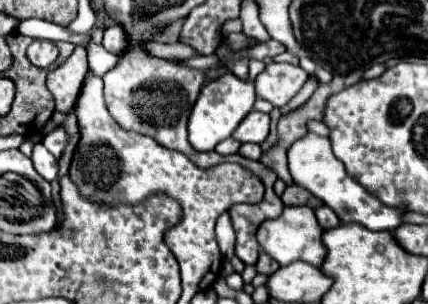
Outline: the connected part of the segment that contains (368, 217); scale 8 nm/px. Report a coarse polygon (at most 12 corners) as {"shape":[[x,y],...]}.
{"shape":[[329,138],[287,150],[293,180],[345,224],[389,230],[403,210],[385,206],[345,172]]}

